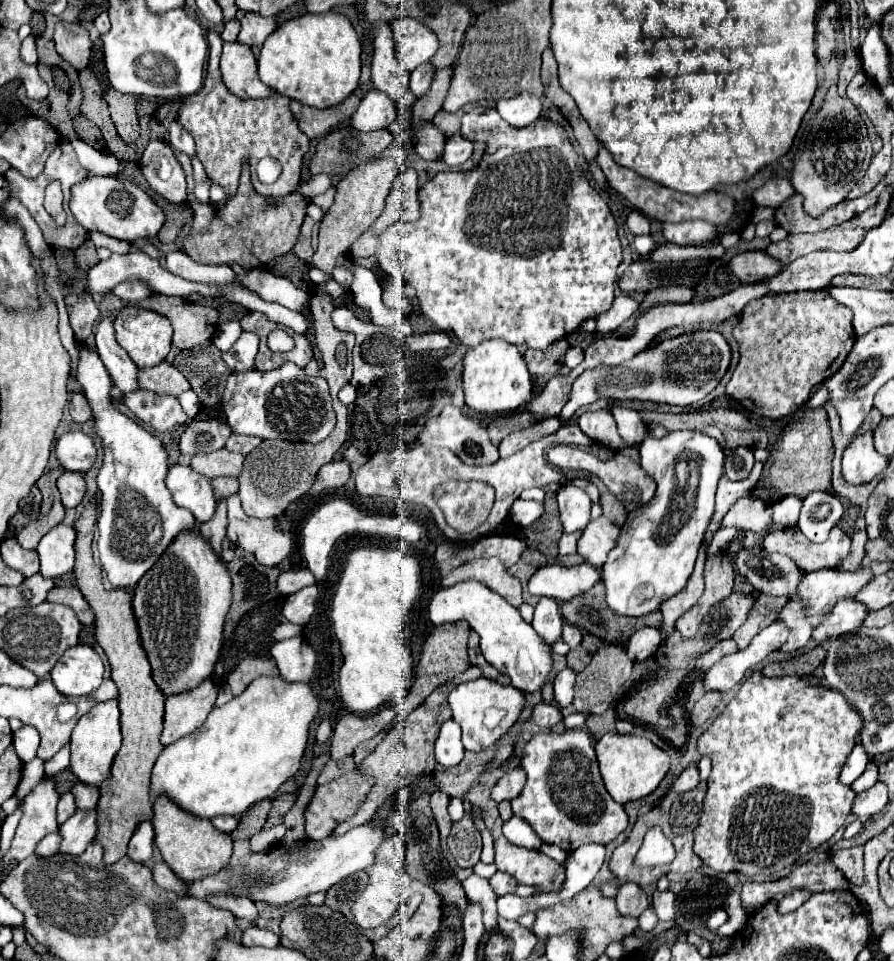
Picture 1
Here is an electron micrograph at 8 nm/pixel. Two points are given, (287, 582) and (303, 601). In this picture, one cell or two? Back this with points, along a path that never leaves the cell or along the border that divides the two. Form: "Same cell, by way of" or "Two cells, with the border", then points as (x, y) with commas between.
Two cells, with the border (284, 599), (288, 595), (293, 595), (296, 591), (299, 591), (300, 589), (307, 587), (308, 585), (316, 584)

